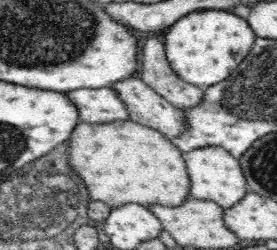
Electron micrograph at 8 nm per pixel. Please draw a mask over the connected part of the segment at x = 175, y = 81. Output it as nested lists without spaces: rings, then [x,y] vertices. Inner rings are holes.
[[[147,39],[147,43],[141,49],[141,75],[142,81],[151,87],[158,95],[161,95],[168,103],[186,110],[201,105],[205,99],[205,89],[199,86],[187,84],[177,73],[171,68],[167,55],[165,53],[164,43],[157,39]]]

